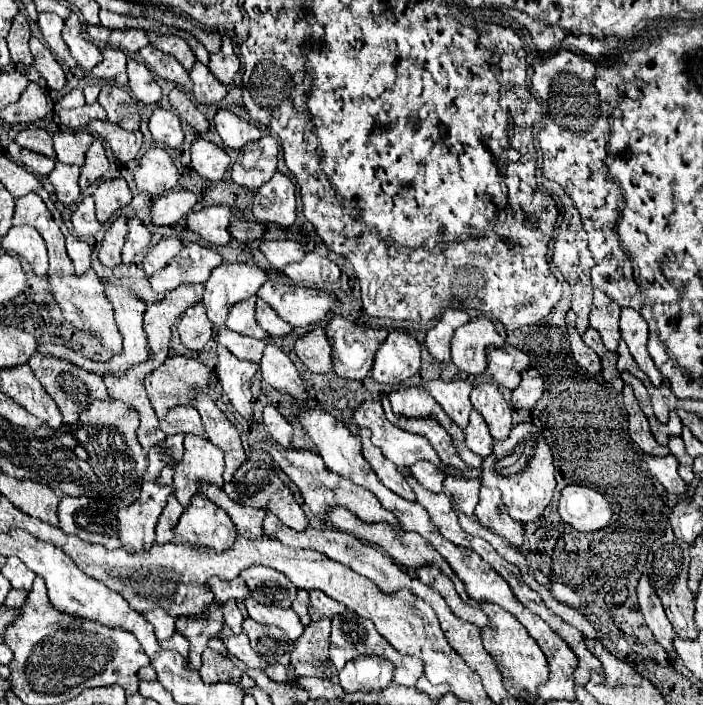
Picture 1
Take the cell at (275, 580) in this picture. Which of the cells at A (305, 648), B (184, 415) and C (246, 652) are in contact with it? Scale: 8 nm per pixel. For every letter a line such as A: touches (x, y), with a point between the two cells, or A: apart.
A: apart
B: apart
C: apart

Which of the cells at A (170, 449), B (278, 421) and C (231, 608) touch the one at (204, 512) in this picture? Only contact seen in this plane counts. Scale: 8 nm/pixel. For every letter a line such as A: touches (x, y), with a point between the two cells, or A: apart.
A: apart
B: apart
C: apart

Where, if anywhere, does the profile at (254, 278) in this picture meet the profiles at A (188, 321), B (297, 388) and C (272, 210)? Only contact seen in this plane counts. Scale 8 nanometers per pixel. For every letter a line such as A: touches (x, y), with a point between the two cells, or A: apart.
A: touches (207, 316)
B: apart
C: apart

